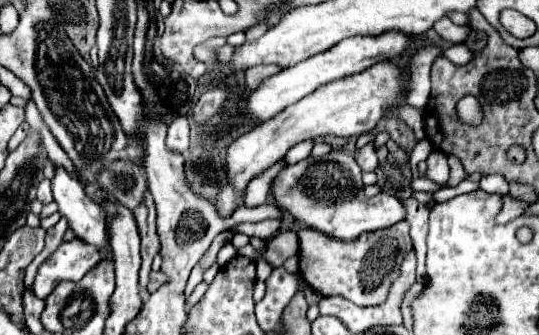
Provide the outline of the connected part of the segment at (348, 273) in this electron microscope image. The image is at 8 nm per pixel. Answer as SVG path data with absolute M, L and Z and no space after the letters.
M405 220L385 230L361 234L361 238L351 242L335 240L313 228L303 228L297 234L299 274L301 278L305 278L307 286L311 286L321 296L343 296L357 306L377 306L385 302L389 284L399 274L405 252L413 250L409 238L409 224Z

